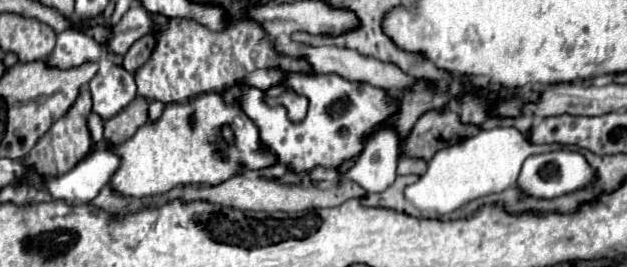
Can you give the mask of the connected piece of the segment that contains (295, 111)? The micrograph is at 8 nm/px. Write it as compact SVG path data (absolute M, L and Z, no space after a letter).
M289 88L277 98L277 102L281 102L281 104L287 108L287 114L289 114L289 120L291 120L291 122L301 122L301 120L305 118L305 114L307 114L309 100L307 100L305 96L295 94L295 92L289 90Z

